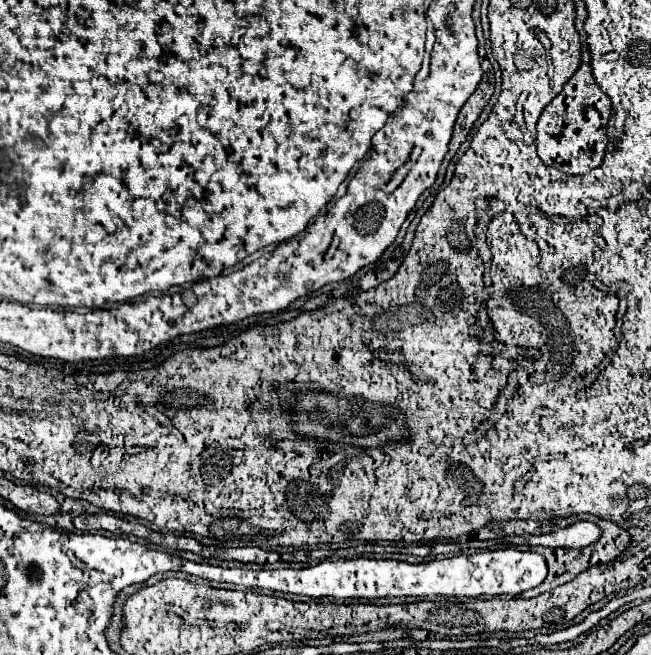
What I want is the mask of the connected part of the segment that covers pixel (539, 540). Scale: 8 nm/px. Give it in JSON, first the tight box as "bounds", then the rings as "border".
{"bounds":[525,521,601,547],"border":[[[581,521],[547,535],[525,535],[527,545],[543,547],[587,547],[599,539],[601,531],[589,521]]]}

